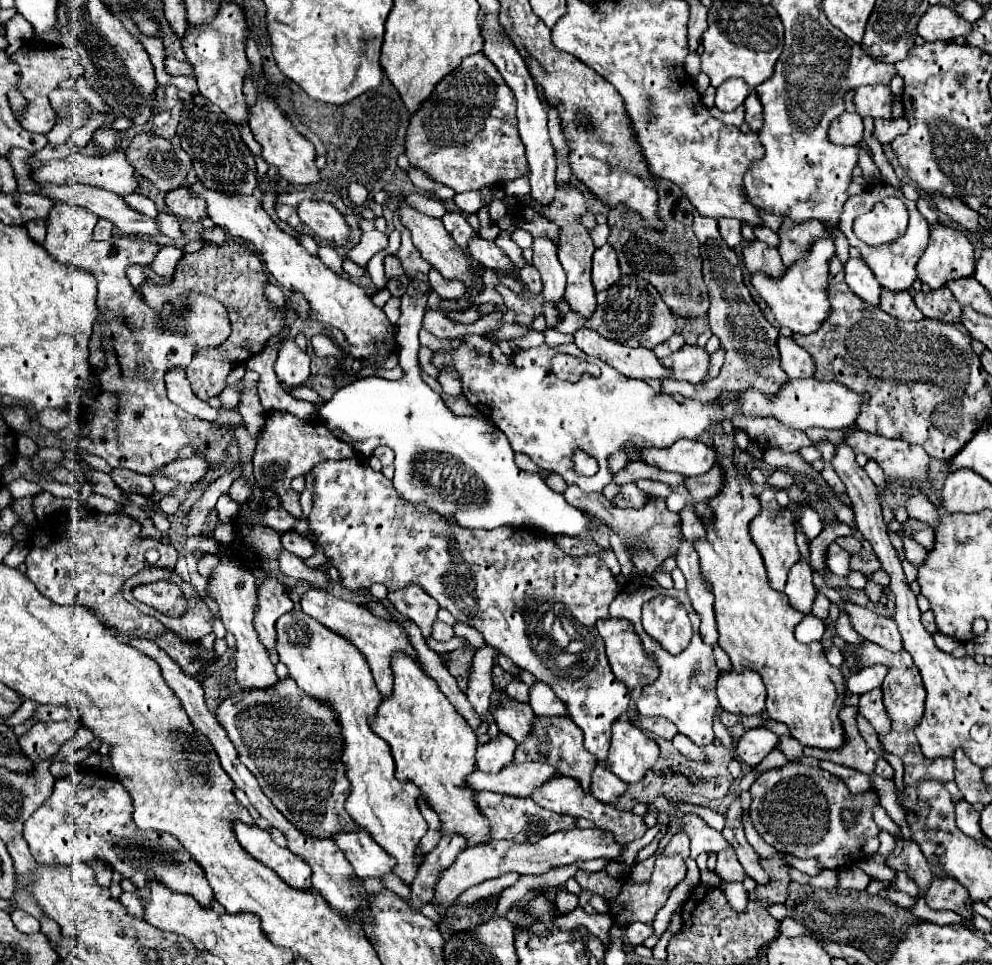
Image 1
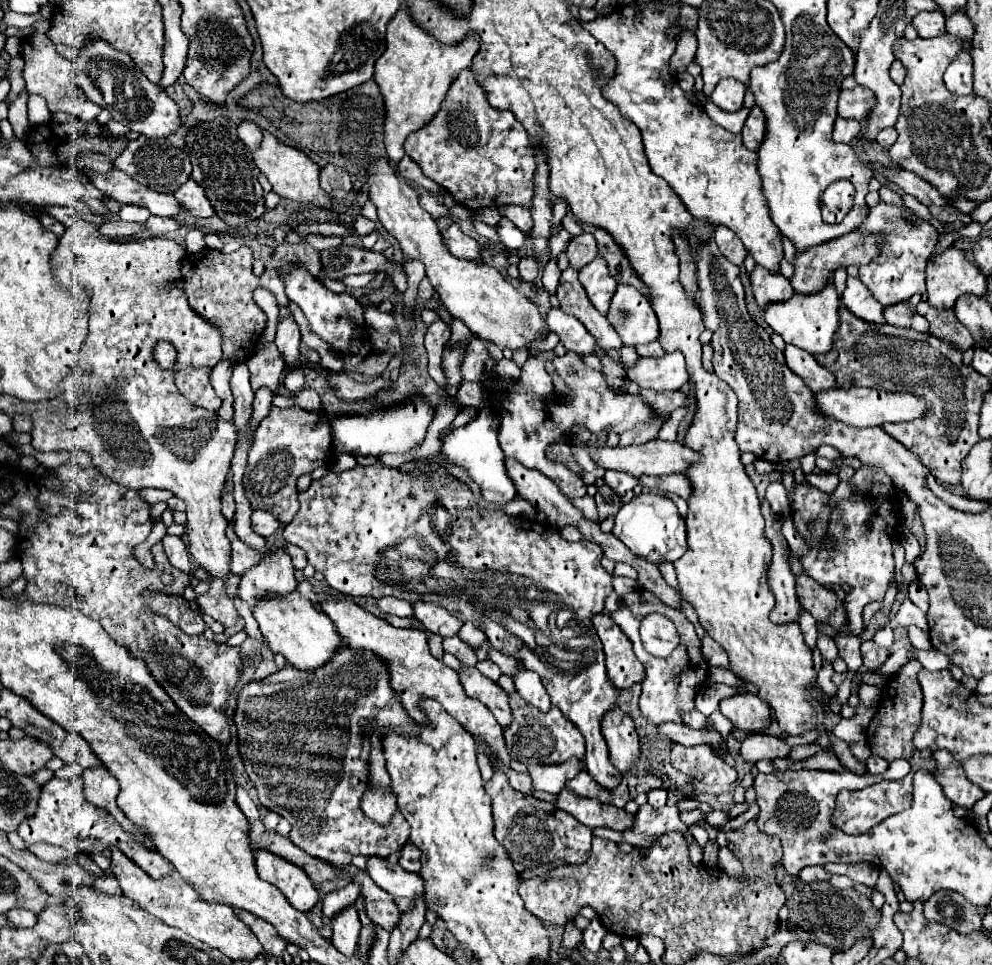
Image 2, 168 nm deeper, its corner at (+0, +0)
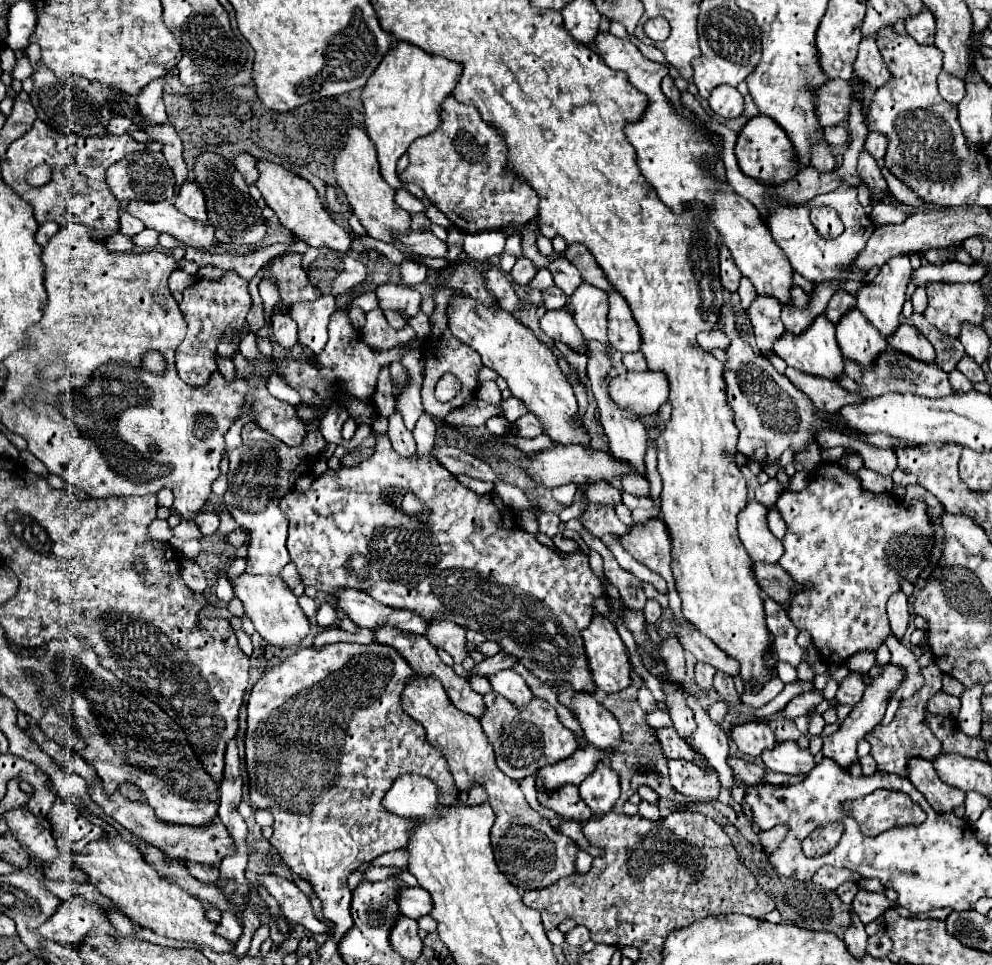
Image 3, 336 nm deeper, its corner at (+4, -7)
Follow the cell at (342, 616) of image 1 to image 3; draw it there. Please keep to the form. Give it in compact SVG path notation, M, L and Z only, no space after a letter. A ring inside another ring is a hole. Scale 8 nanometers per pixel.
M414 673L402 693L402 709L426 729L426 739L444 755L450 773L461 792L468 793L472 783L478 781L488 793L488 803L494 809L496 821L492 827L492 849L498 869L518 889L542 889L560 877L574 875L578 845L552 829L548 819L540 817L524 799L518 781L504 775L494 759L494 749L482 733L480 719L462 713L450 705L450 697L436 677L418 677Z

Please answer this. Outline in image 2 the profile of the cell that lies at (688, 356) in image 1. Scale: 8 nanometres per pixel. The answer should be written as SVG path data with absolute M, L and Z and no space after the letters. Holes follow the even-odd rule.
M680 352L664 354L662 358L638 358L628 370L628 378L640 388L650 388L654 392L678 390L688 382L686 362Z

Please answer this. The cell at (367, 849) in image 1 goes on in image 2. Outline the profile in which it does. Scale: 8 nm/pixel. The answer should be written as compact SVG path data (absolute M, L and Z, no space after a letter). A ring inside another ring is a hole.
M368 858L368 874L382 890L396 898L414 900L424 894L424 880L420 874L406 872L398 864L390 864L384 858Z

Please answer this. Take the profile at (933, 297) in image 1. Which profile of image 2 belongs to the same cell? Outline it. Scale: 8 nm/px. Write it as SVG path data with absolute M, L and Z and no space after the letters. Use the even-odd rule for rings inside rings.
M920 302L918 314L922 314L930 322L930 334L936 336L938 340L942 340L950 346L956 346L962 352L966 352L968 348L974 346L970 332L958 322L958 318L952 310L934 310L934 306Z

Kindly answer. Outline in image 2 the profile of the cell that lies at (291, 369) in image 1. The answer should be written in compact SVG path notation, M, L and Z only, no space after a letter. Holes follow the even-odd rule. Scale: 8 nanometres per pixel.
M292 316L280 318L278 328L276 328L276 346L284 354L286 364L294 366L300 354L300 330Z

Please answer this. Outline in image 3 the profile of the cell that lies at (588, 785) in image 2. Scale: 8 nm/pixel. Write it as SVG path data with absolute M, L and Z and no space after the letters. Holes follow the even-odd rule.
M564 785L550 795L542 795L542 791L538 789L538 801L540 801L540 805L556 811L558 815L568 817L568 819L576 819L580 823L592 817L590 807L582 801L576 785Z

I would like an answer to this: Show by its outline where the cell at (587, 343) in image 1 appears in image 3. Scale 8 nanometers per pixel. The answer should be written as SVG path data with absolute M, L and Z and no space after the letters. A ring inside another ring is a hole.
M560 309L560 311L548 311L542 319L540 319L540 327L544 329L544 333L554 339L554 341L562 341L564 345L568 345L570 349L582 351L582 333L578 333L578 327L574 325L574 319L570 315L568 309Z

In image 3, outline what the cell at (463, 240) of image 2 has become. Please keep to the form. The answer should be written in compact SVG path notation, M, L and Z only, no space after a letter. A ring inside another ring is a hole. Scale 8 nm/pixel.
M432 231L424 233L410 233L410 235L398 235L398 239L408 245L418 257L446 257L448 245L446 241L438 239Z

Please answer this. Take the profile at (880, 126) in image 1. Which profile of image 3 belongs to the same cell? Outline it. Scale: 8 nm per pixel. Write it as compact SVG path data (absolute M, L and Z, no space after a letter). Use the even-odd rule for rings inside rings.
M868 133L864 147L870 151L870 155L872 155L874 159L882 159L884 153L886 153L886 149L888 149L886 135L884 135L884 133Z

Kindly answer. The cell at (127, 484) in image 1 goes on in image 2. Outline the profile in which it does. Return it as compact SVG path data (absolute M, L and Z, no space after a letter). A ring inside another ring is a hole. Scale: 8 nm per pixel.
M153 488L141 489L138 491L138 495L152 505L156 504L156 502L167 501L173 496L168 495L168 491Z

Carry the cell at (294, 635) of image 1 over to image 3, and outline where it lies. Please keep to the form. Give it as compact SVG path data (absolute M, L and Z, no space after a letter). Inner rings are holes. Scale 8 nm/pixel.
M242 573L236 579L236 597L244 605L244 615L254 623L254 629L276 647L298 647L302 639L310 633L310 621L302 613L298 599L292 589L278 575L248 575Z

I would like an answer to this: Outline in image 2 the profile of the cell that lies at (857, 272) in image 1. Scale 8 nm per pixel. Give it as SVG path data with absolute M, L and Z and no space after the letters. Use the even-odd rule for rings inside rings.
M848 278L846 290L842 294L842 306L864 322L886 324L882 306L878 306L878 302L874 302L872 294L866 290L866 286L862 286L862 282L858 278Z

